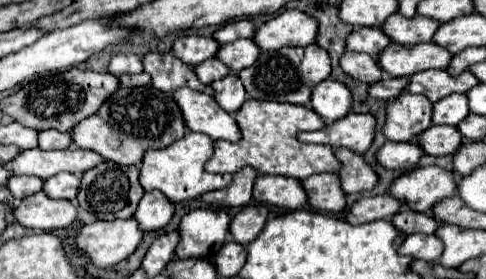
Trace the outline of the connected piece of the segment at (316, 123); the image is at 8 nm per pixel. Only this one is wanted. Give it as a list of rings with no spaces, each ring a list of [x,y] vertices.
[[[250,99],[236,113],[236,121],[242,131],[242,141],[216,141],[214,157],[206,163],[209,173],[234,175],[238,169],[250,165],[262,175],[284,175],[302,181],[314,173],[338,173],[342,169],[342,163],[334,157],[334,149],[330,145],[310,145],[298,141],[296,135],[300,131],[316,131],[326,125],[322,117],[318,117],[310,107]]]

